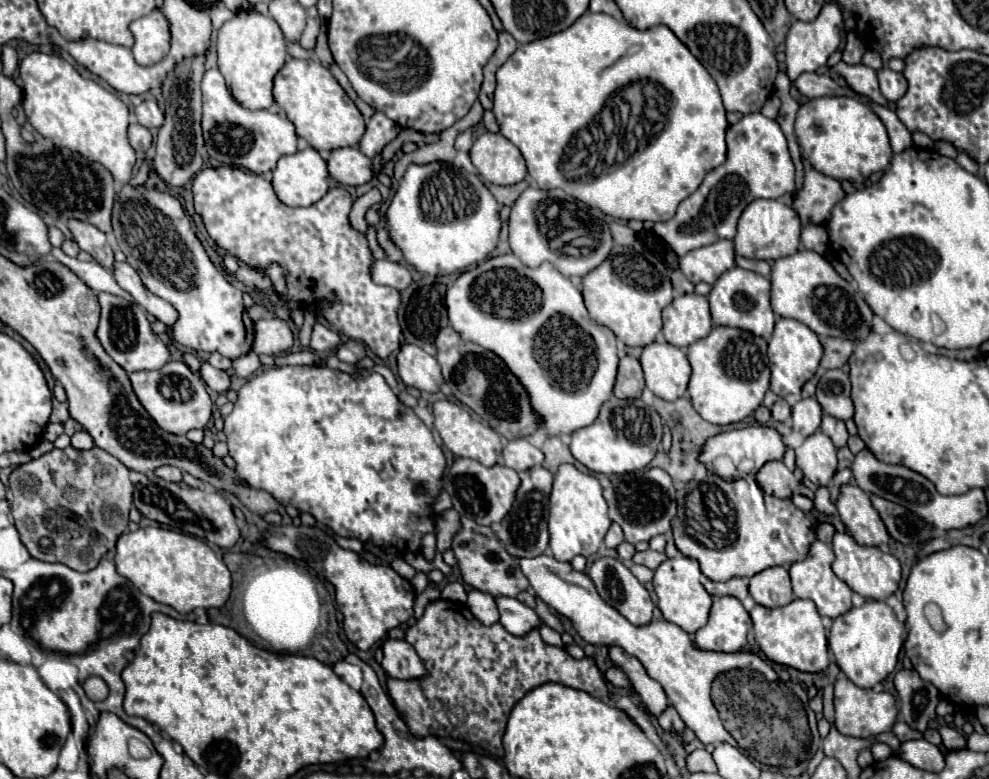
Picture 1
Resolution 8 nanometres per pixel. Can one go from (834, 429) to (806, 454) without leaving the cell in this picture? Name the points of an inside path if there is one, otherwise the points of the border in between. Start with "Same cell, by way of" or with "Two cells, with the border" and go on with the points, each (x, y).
Two cells, with the border (820, 429), (826, 436), (828, 436), (830, 440), (832, 440), (832, 444), (834, 444), (834, 446), (837, 449)

